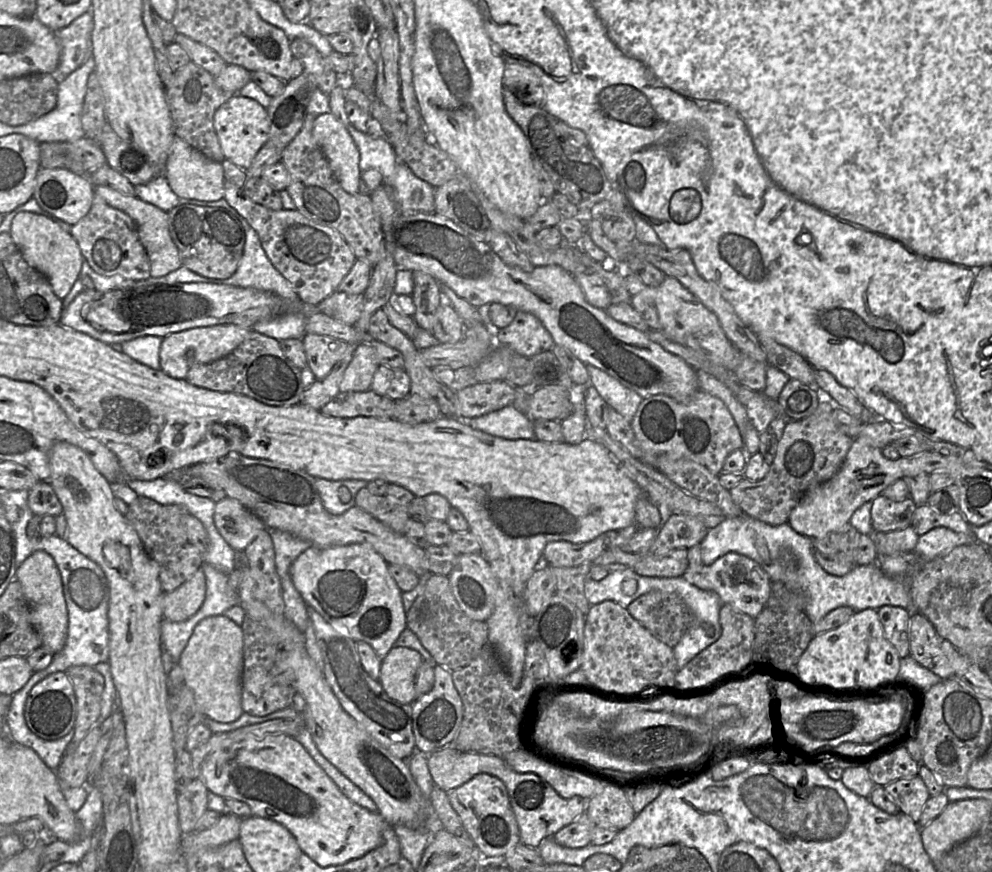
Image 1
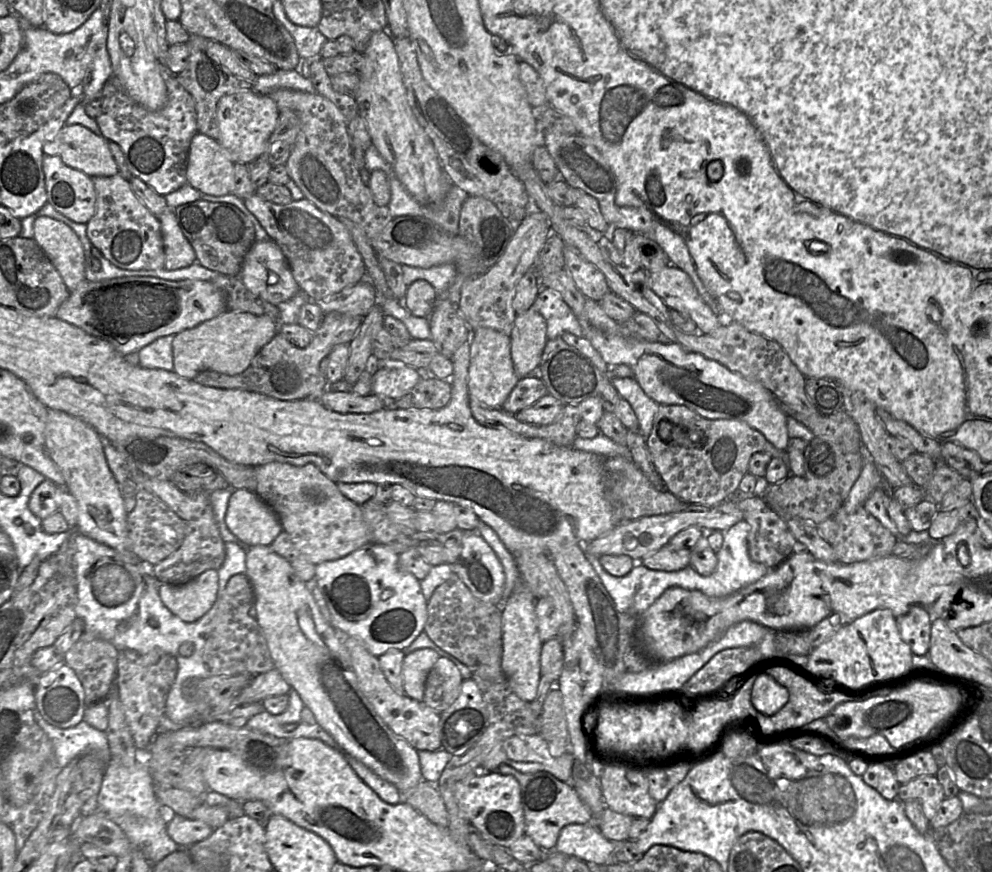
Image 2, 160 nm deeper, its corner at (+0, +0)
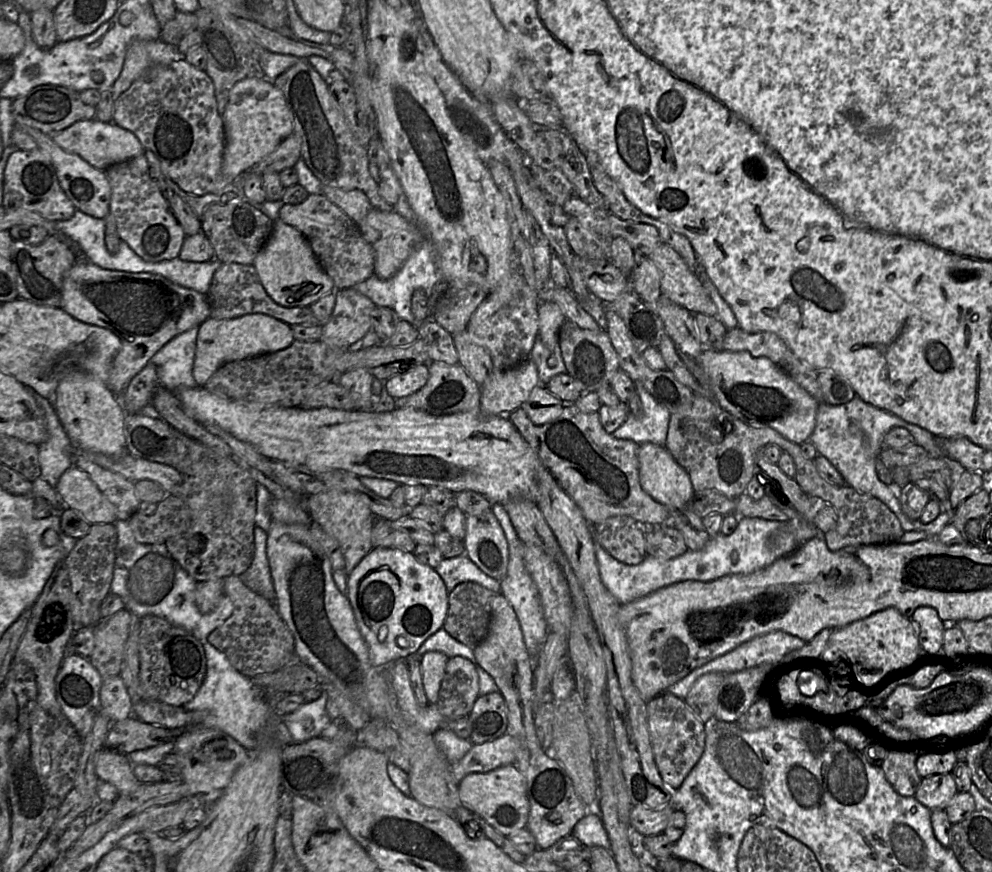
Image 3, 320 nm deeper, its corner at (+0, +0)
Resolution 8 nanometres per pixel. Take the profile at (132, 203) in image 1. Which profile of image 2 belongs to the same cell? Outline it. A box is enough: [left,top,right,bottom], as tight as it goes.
[157,209,196,270]

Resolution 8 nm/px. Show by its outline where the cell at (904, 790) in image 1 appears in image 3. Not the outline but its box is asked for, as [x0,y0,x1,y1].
[914,773,958,811]

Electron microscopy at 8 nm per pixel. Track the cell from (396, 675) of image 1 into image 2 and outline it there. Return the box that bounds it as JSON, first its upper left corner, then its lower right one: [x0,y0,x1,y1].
[402,648,439,701]

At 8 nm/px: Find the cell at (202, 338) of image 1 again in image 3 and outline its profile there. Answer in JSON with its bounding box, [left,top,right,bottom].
[193,313,294,386]

